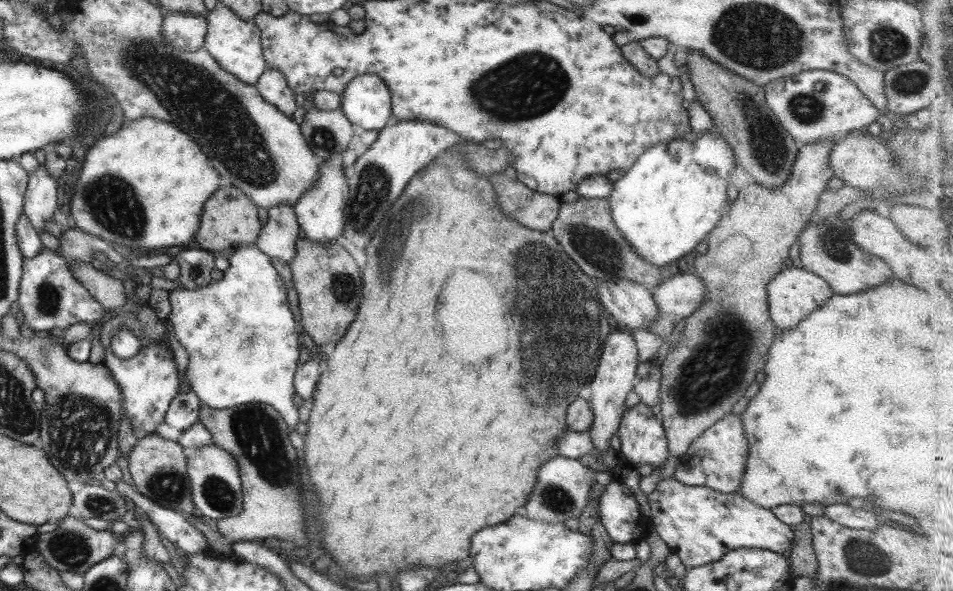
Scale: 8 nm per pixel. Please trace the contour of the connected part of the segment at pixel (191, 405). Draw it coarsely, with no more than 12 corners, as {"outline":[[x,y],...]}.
{"outline":[[193,391],[169,401],[162,422],[182,432],[199,422]]}

